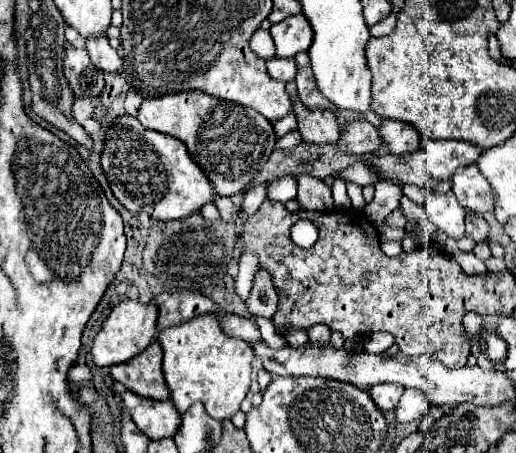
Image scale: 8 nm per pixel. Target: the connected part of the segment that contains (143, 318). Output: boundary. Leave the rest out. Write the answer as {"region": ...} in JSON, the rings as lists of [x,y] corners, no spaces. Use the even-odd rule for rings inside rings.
{"region":[[[122,300],[120,304],[116,304],[110,310],[110,314],[106,316],[100,332],[94,338],[94,344],[90,350],[94,364],[100,368],[106,368],[112,364],[128,362],[130,358],[138,356],[156,338],[156,332],[158,332],[156,330],[156,318],[158,318],[158,308],[154,306],[154,302],[142,304],[140,300]]]}

